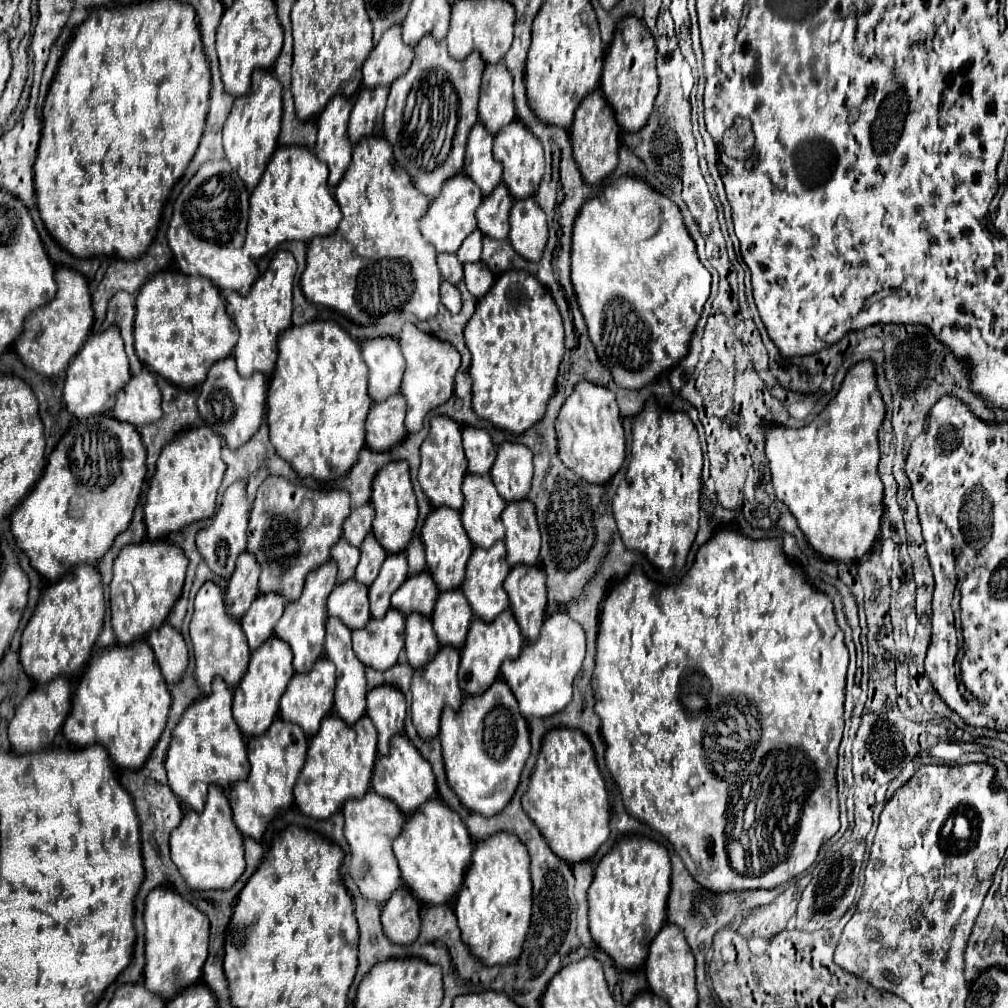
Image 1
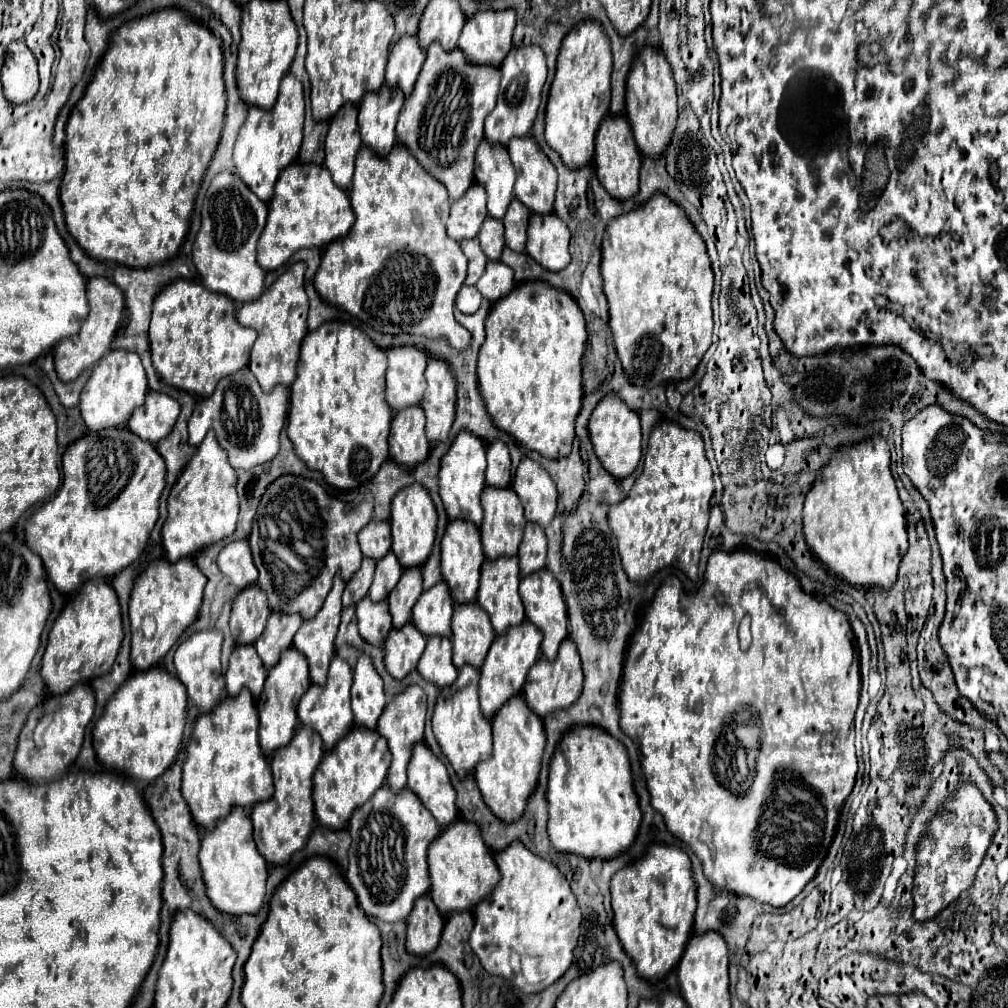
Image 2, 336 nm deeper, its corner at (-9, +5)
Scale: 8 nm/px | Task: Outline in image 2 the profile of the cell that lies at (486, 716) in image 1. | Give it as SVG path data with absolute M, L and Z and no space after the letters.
M521 695L511 697L493 719L493 757L479 763L475 769L477 787L485 803L501 821L515 821L523 815L527 797L533 793L541 769L545 747L543 719L535 715Z

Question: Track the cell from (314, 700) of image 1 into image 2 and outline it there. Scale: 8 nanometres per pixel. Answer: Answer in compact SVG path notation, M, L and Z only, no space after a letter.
M335 657L329 667L329 677L325 685L311 685L311 689L299 701L299 721L303 725L311 725L323 739L325 749L333 749L341 737L345 737L353 729L353 711L351 711L351 685L353 671L351 667Z

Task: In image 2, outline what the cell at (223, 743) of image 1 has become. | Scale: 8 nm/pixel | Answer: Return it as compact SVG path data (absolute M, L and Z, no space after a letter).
M241 689L237 697L223 699L213 711L197 717L183 763L181 793L199 827L213 829L233 807L249 809L271 797L271 767L261 753L257 729L259 713L255 709L253 695L247 689Z

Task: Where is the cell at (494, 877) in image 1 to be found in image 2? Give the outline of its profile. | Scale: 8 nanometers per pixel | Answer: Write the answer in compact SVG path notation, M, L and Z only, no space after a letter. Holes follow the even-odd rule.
M513 841L505 851L501 851L495 857L495 861L501 871L501 881L497 883L493 893L475 907L475 929L469 937L469 945L475 951L475 955L479 957L481 965L491 975L497 975L497 977L503 977L503 979L515 983L523 993L539 993L545 987L549 987L551 983L555 983L569 969L571 959L573 959L573 949L575 949L579 933L581 933L583 913L577 905L577 899L575 899L565 875L553 863L531 853L521 841ZM525 955L539 957L537 973L529 973L525 967L521 967L521 959Z

